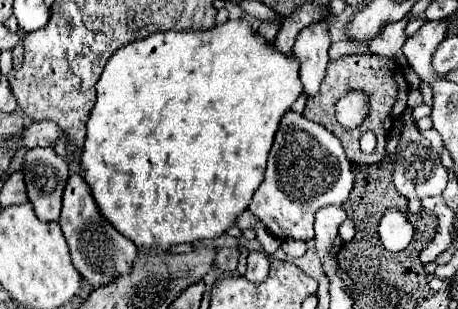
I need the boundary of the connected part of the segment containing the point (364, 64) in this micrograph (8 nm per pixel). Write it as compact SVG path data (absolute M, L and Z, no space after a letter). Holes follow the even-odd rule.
M349 55L349 57L341 57L341 61L331 61L323 81L321 81L321 89L315 97L307 97L307 105L305 105L305 111L303 111L303 117L307 117L309 121L315 121L315 123L321 123L325 129L329 129L343 145L345 149L345 155L351 163L357 163L357 165L379 165L383 161L387 161L387 149L385 149L385 141L387 141L387 135L389 135L389 129L393 127L393 123L399 119L399 115L407 109L407 95L409 95L409 85L397 65L397 61L393 59L383 59L379 55ZM353 89L361 89L361 91L369 91L371 93L371 113L369 117L363 121L361 127L353 129L353 131L347 131L343 129L337 119L335 119L335 113L333 113L333 107L337 103L337 99L341 99L347 91L353 91ZM365 131L373 131L377 135L377 149L375 153L371 155L365 155L361 149L359 149L359 137L365 133Z

